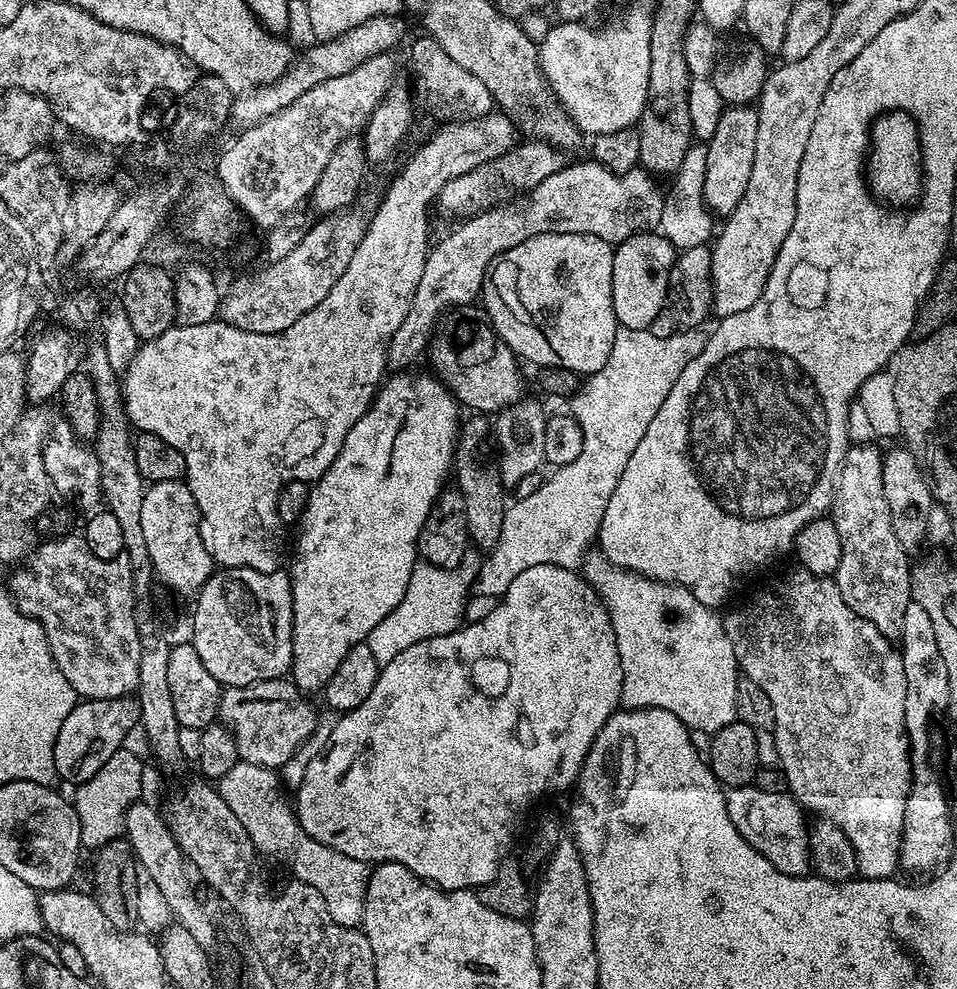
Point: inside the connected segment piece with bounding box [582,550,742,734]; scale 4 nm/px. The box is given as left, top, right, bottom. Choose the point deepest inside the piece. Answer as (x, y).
(675, 653)

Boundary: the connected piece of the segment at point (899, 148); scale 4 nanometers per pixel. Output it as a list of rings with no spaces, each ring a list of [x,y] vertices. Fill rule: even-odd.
[[[885,112],[873,120],[866,157],[866,183],[873,197],[888,206],[908,206],[919,197],[922,183],[920,131],[908,113]]]

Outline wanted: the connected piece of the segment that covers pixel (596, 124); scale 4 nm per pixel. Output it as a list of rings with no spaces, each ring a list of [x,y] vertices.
[[[636,4],[629,12],[622,13],[617,20],[612,20],[601,28],[591,28],[591,23],[579,20],[553,23],[543,40],[539,41],[540,68],[544,77],[548,79],[553,94],[581,133],[588,135],[589,132],[589,137],[595,138],[602,134],[614,134],[614,130],[626,130],[639,125],[650,86],[652,18],[651,11],[644,12],[643,6]]]

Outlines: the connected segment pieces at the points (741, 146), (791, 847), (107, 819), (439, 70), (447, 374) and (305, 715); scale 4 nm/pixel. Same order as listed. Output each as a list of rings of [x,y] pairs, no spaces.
[[[737,104],[724,108],[725,112],[716,120],[712,137],[706,140],[706,174],[704,204],[709,212],[720,218],[727,218],[742,202],[746,186],[750,182],[750,170],[754,170],[754,146],[758,146],[758,111],[747,104]]]
[[[749,786],[731,789],[727,793],[727,798],[730,822],[734,822],[738,834],[742,834],[742,838],[746,838],[746,842],[750,842],[750,846],[754,846],[754,850],[758,850],[758,854],[762,854],[762,858],[766,858],[775,868],[782,870],[782,874],[787,876],[809,875],[810,869],[813,867],[812,851],[808,845],[810,824],[809,821],[804,821],[805,809],[801,808],[791,795],[766,794],[766,790]]]
[[[123,746],[112,754],[104,766],[86,782],[75,787],[72,794],[73,808],[79,818],[81,845],[97,850],[114,838],[121,837],[124,828],[125,812],[137,803],[141,792],[141,770],[143,759]]]
[[[421,35],[421,40],[412,48],[412,64],[416,67],[416,84],[414,83],[414,96],[428,112],[441,116],[444,122],[463,122],[476,120],[479,116],[486,116],[493,111],[494,101],[490,90],[482,86],[479,78],[474,78],[470,70],[462,70],[433,36]]]
[[[460,320],[452,337],[437,346],[434,372],[465,409],[472,408],[468,410],[476,414],[495,414],[525,395],[524,376],[519,366],[516,353],[502,342],[491,326],[484,322],[472,325],[468,320]]]
[[[288,678],[254,682],[250,686],[225,687],[220,693],[218,720],[232,731],[232,737],[238,746],[238,754],[243,763],[280,770],[283,769],[284,763],[314,734],[318,712],[312,709],[312,704],[308,700],[311,699]]]

